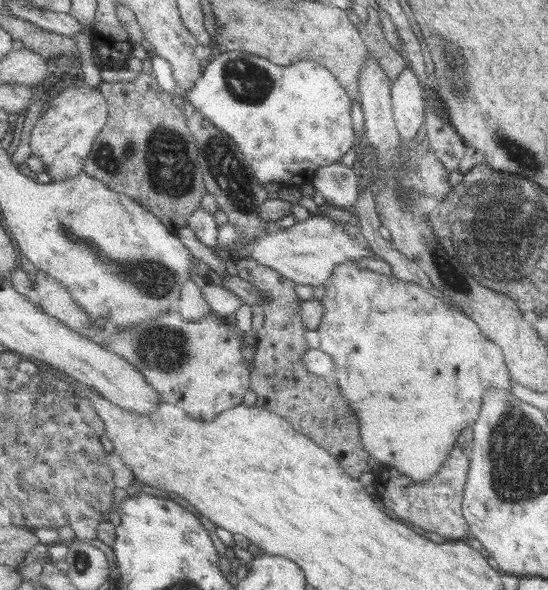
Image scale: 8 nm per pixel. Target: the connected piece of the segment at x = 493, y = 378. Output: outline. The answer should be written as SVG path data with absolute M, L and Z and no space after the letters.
M358 260L348 261L340 265L332 278L329 279L322 302L326 304L326 315L324 315L322 327L319 329L322 336L321 348L336 359L337 371L333 378L336 385L344 389L344 396L352 402L352 406L356 408L356 412L359 414L360 422L363 424L364 446L378 458L378 461L400 468L400 471L406 472L409 477L420 481L432 478L432 475L440 470L440 466L448 461L448 456L452 454L452 449L455 449L457 445L460 432L464 427L473 427L479 419L480 406L484 405L483 394L487 389L495 387L495 389L504 389L509 392L511 390L510 377L501 348L480 331L479 325L470 316L467 316L460 309L446 305L444 301L440 301L432 293L424 291L424 287L418 283L407 282L395 274L384 275L384 273L364 269L364 267L360 267Z

